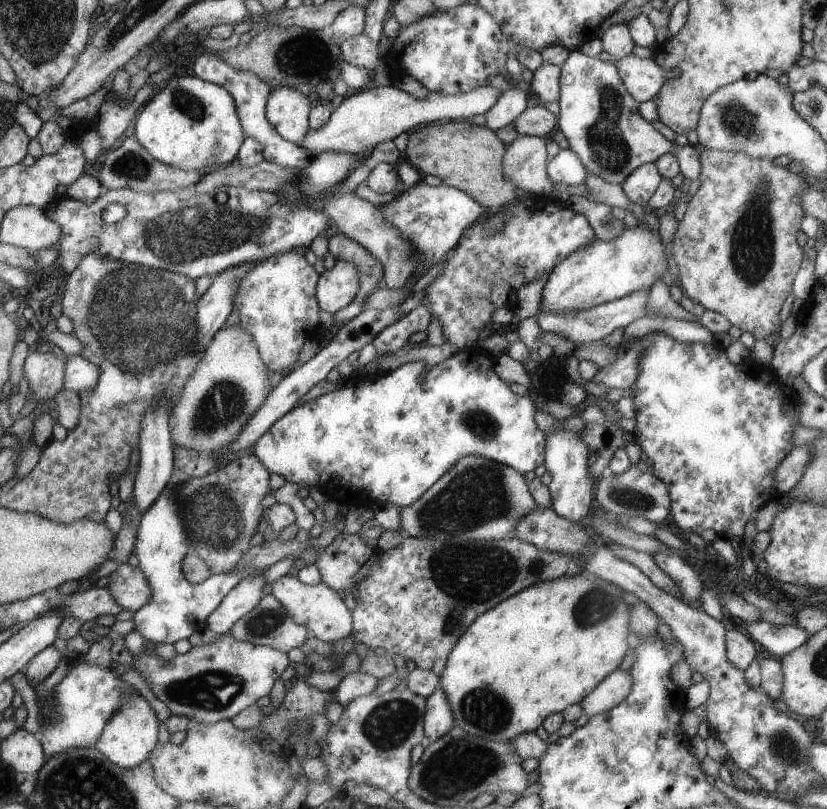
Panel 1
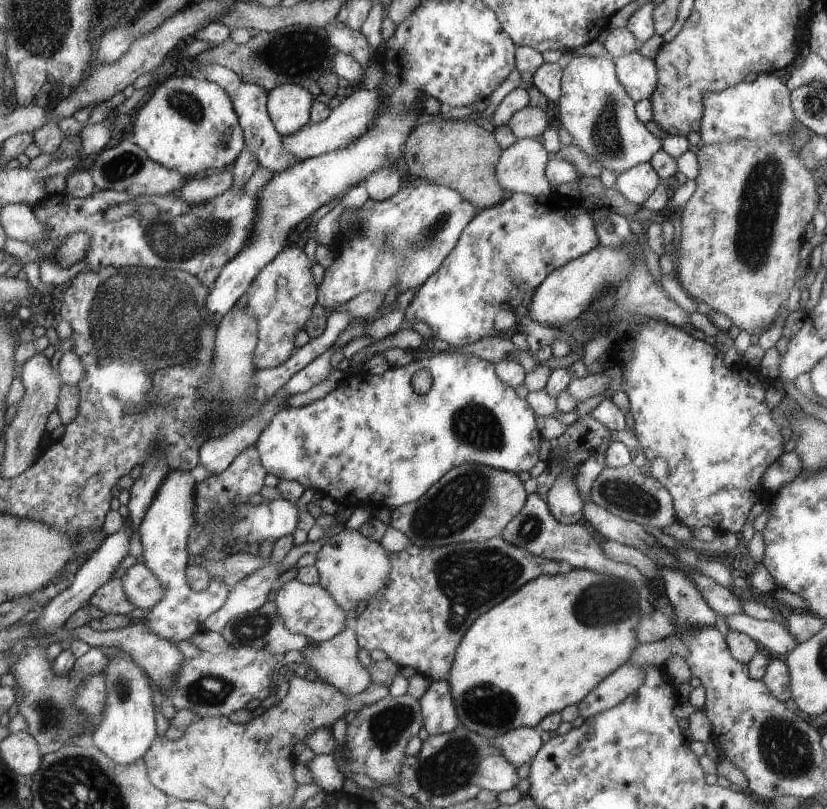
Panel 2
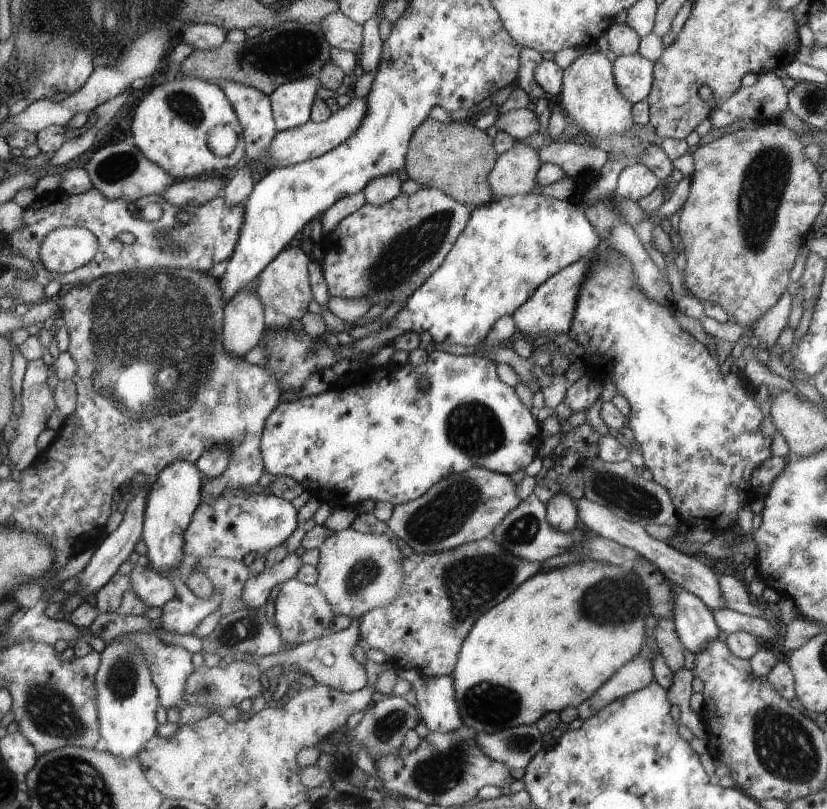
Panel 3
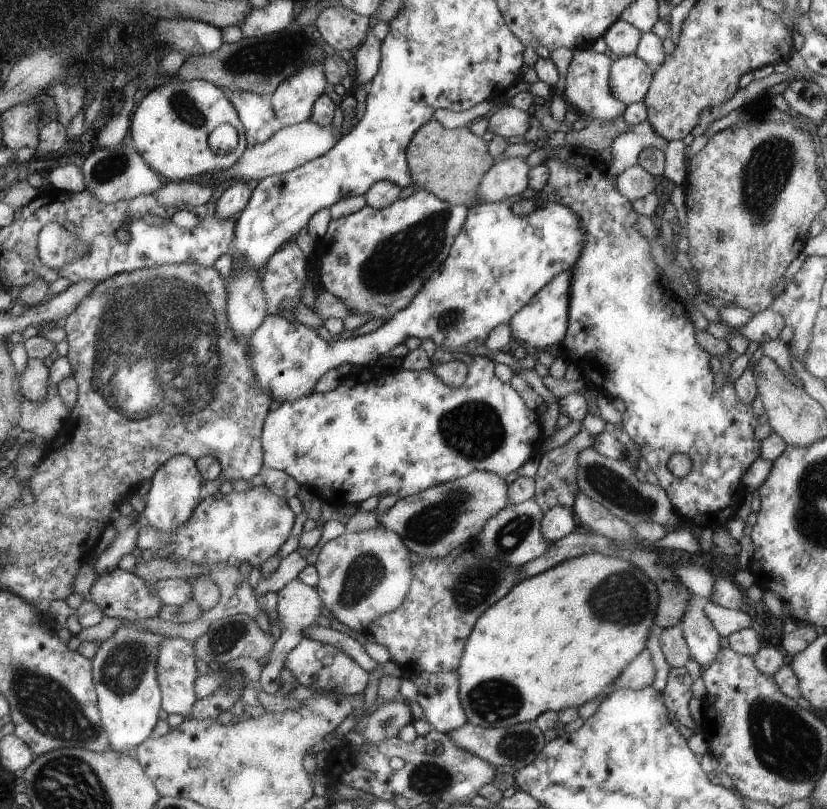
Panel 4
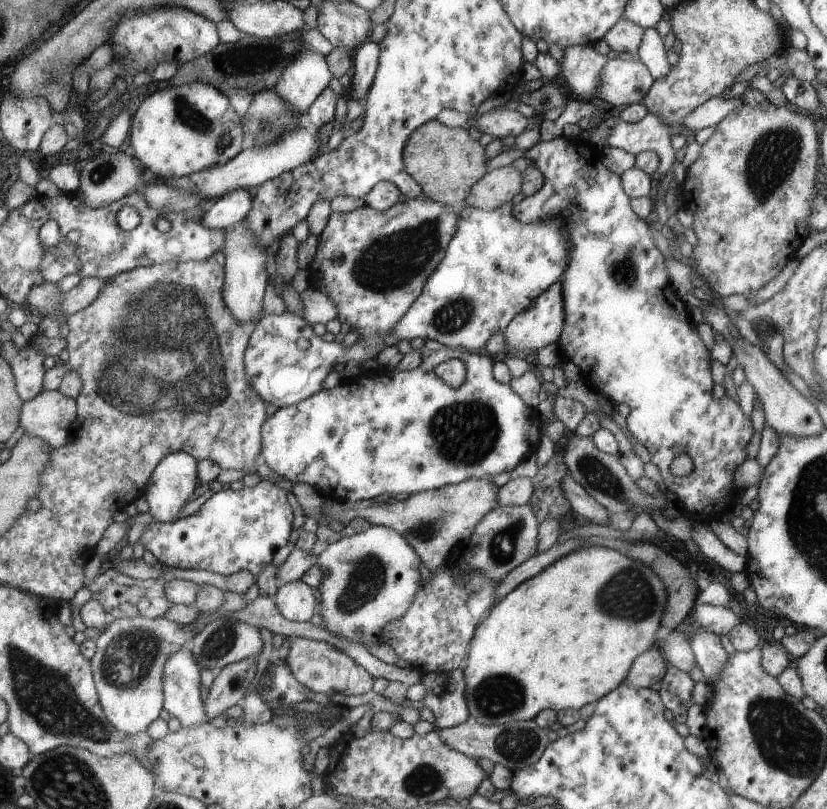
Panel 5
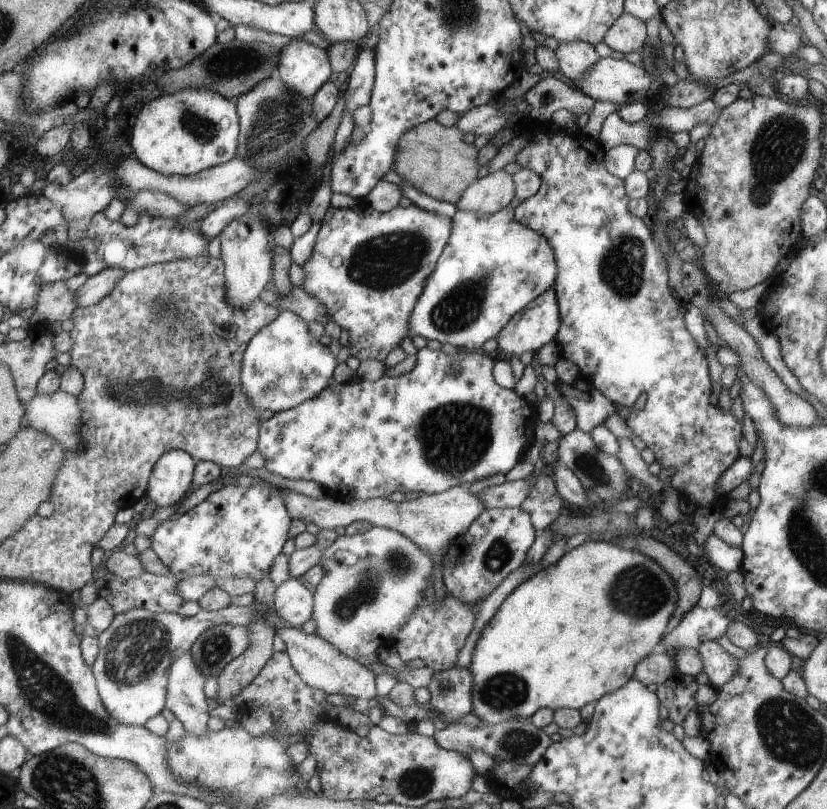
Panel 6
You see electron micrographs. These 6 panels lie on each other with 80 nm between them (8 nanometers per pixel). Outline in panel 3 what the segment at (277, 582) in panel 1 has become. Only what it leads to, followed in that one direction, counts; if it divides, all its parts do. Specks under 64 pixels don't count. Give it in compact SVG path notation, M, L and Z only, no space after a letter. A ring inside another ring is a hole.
M293 578L284 582L274 600L274 617L279 630L280 639L285 645L312 641L328 632L327 624L335 617L328 600L321 590L313 585L306 585Z

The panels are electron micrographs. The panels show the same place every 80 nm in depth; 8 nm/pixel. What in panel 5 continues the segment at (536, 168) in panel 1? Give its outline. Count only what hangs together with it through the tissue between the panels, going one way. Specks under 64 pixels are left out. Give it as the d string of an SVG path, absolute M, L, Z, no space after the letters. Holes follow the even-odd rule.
M510 165L485 173L467 194L463 205L476 209L491 210L509 202L520 192L523 174Z

